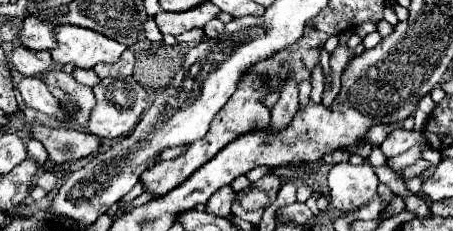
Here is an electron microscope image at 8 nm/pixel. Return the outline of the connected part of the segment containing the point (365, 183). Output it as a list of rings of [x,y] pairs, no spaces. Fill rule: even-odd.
[[[336,163],[328,173],[328,187],[330,205],[342,213],[350,213],[372,201],[378,177],[370,163]]]

